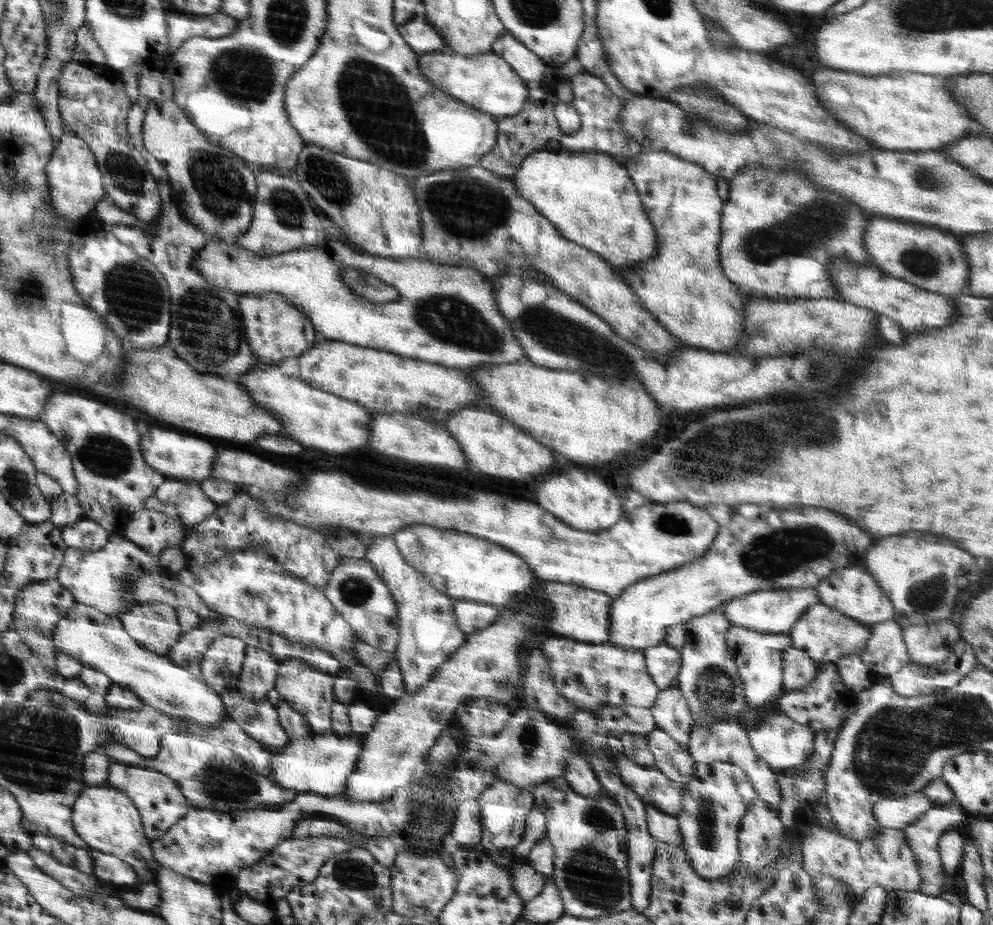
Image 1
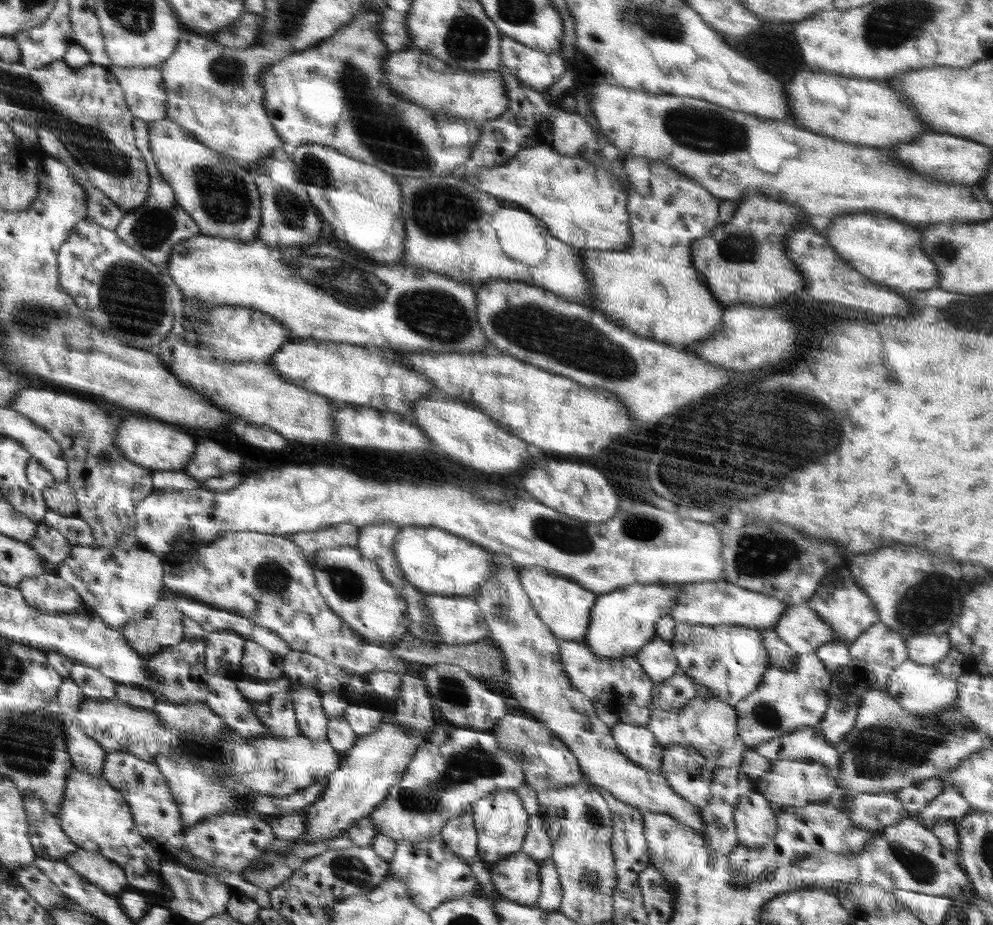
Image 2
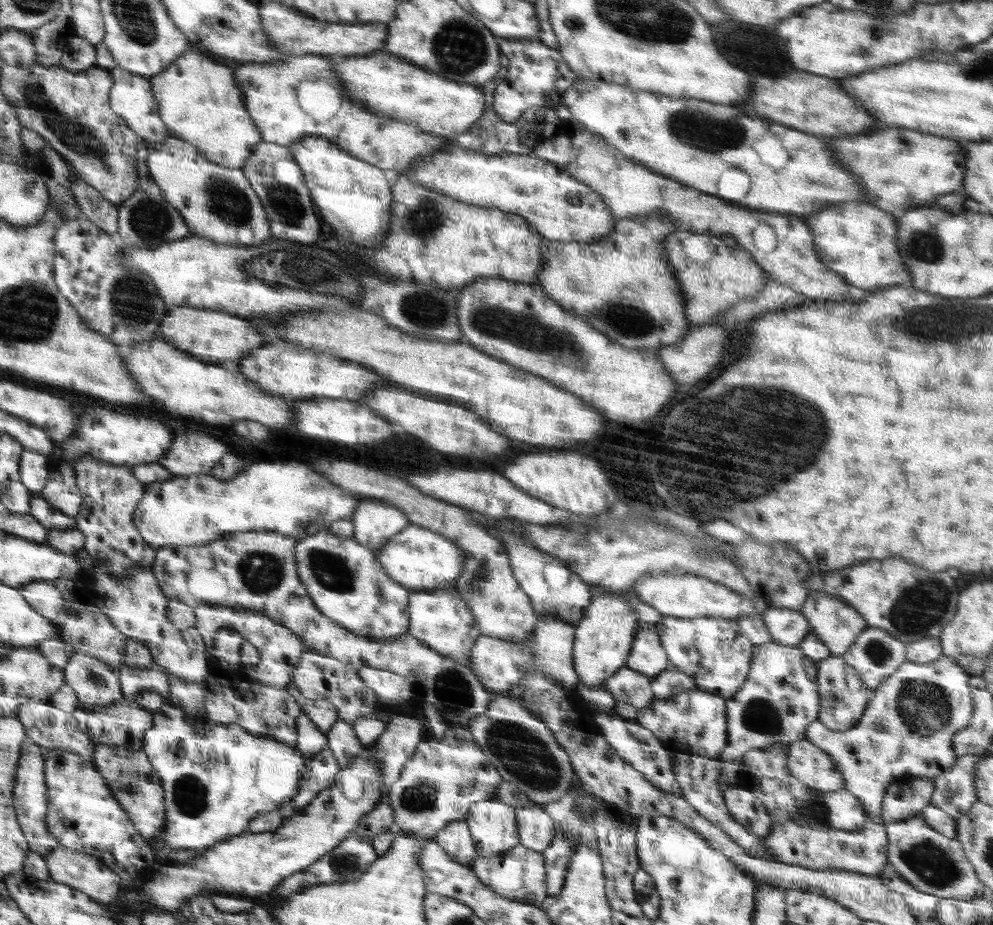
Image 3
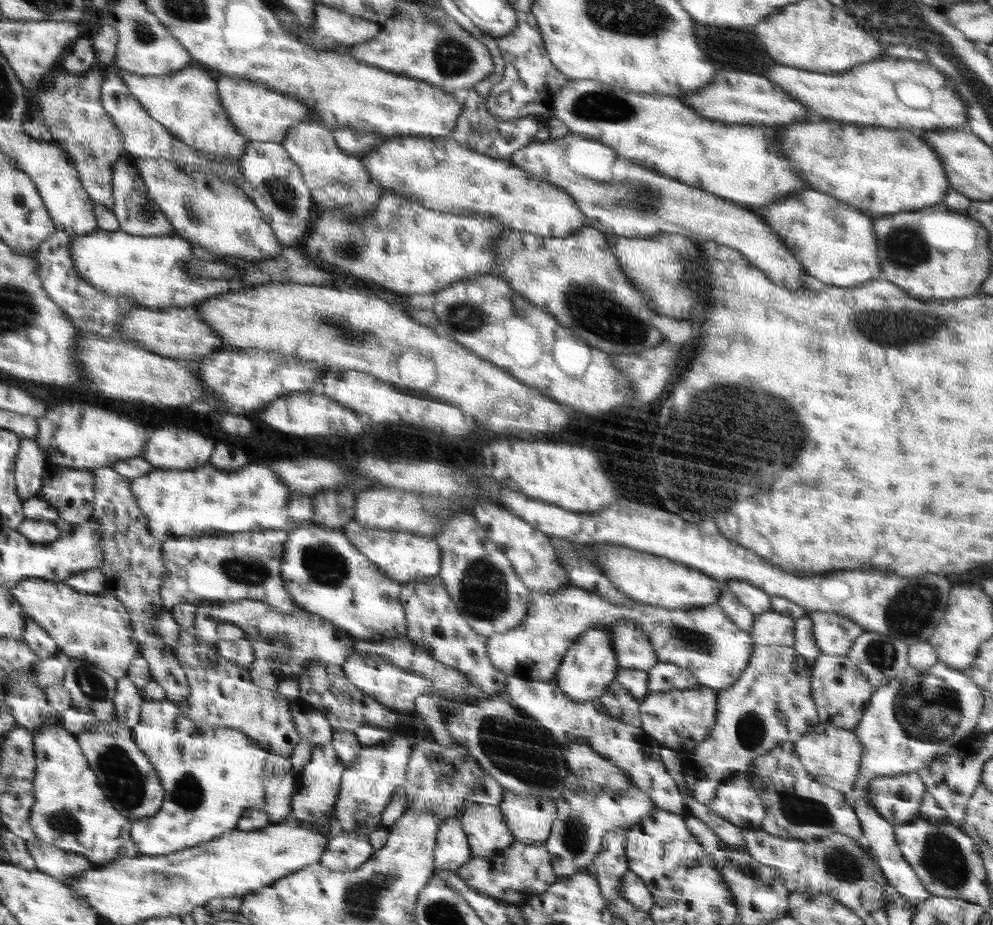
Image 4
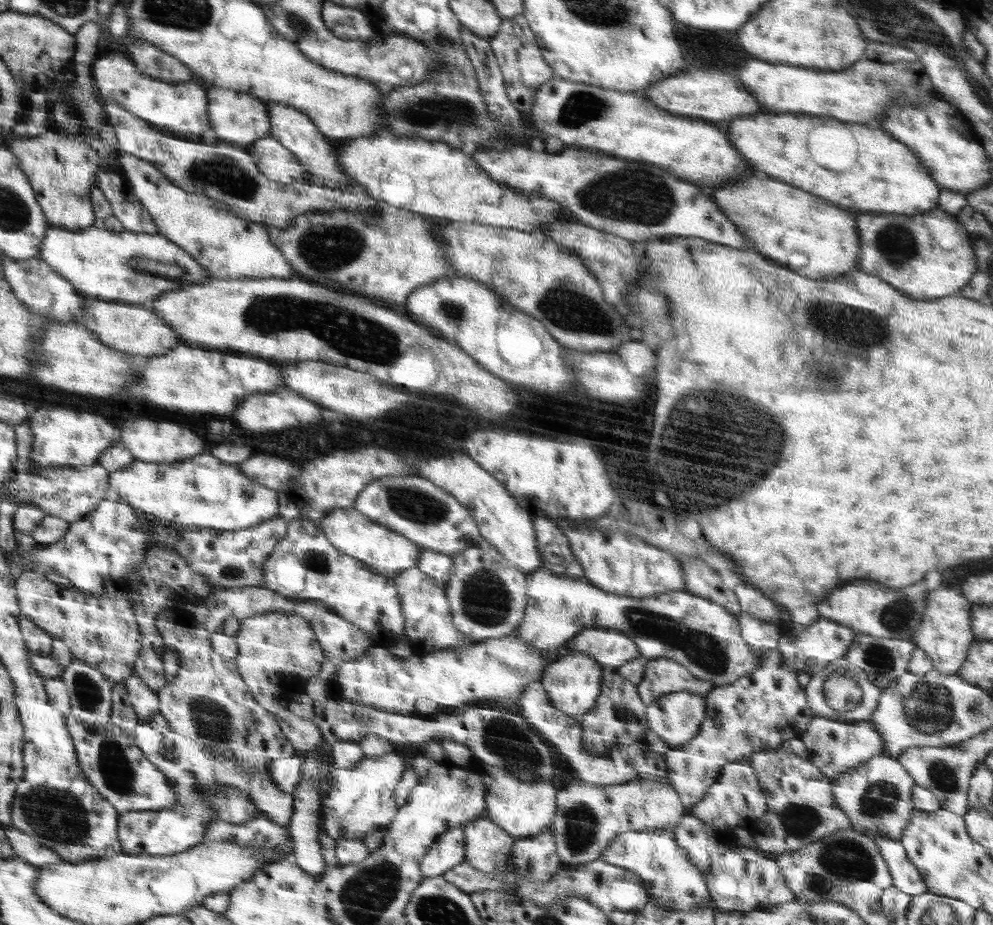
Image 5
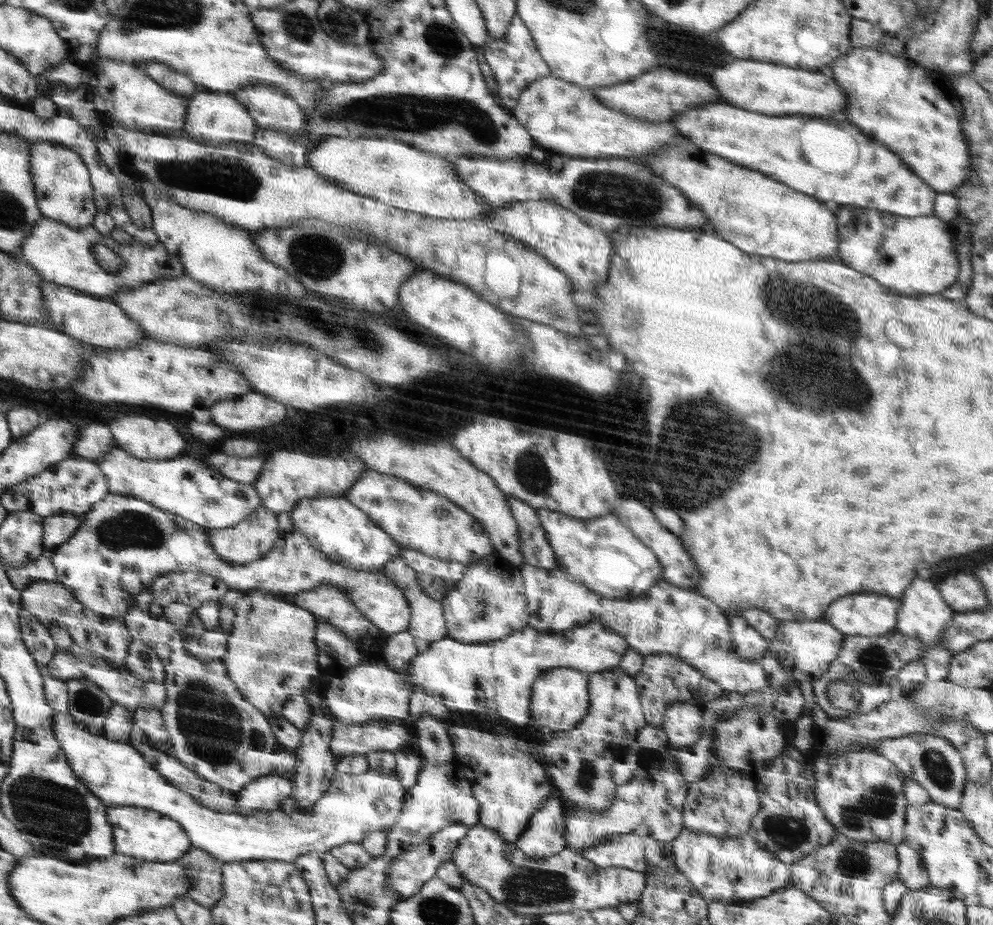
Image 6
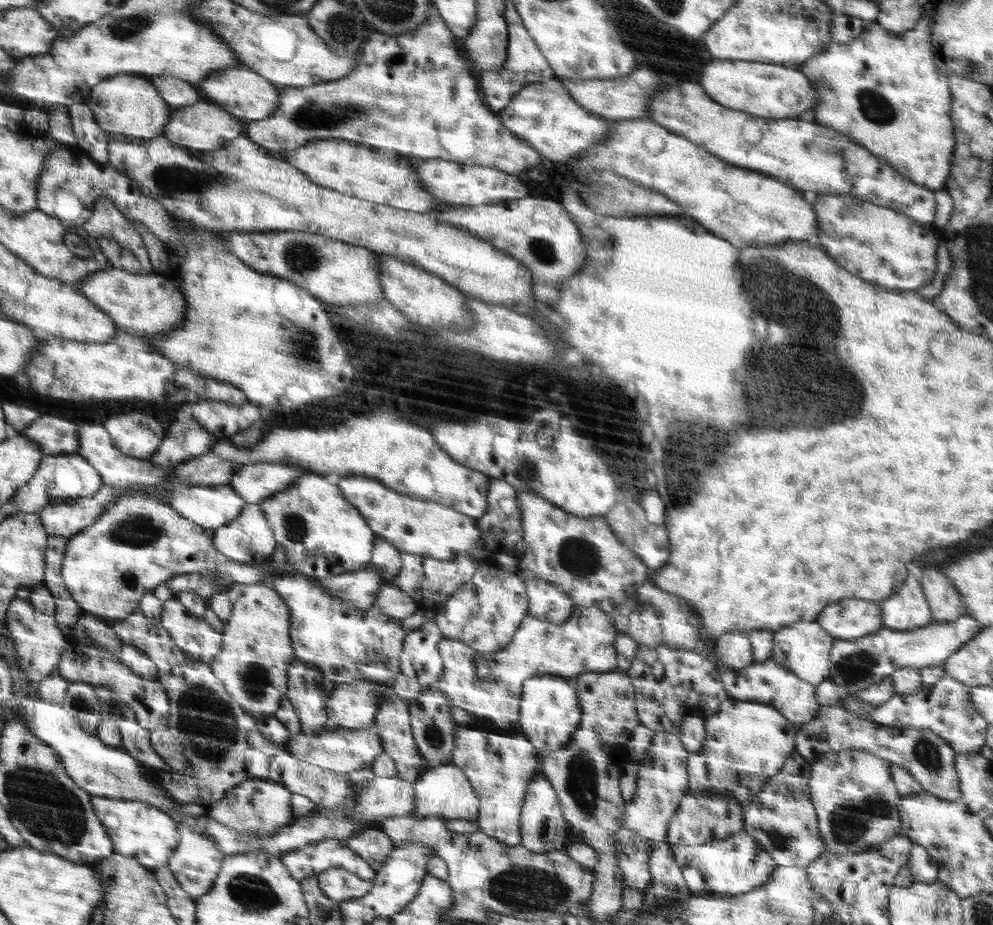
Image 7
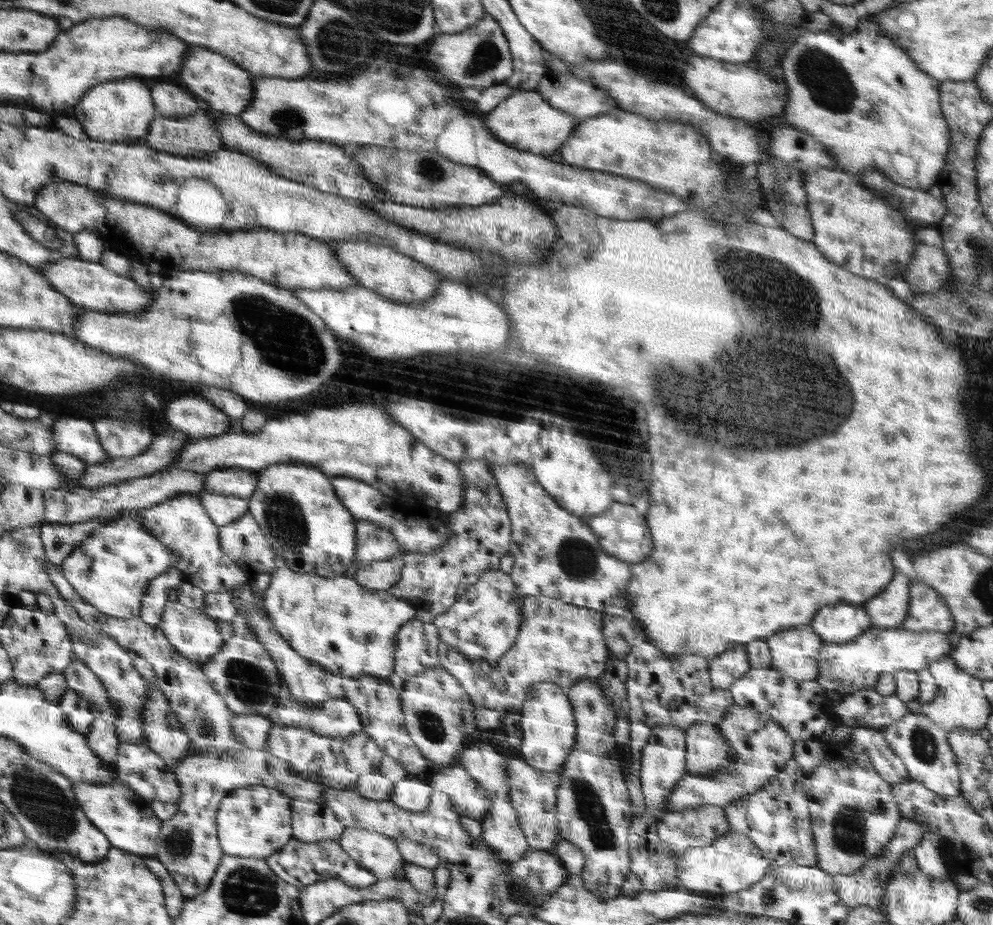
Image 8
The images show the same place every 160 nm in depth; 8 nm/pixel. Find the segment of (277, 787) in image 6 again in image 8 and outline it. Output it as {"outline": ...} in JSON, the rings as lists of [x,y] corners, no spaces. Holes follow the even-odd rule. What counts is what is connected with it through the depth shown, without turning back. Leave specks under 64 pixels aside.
{"outline":[[[262,785],[228,792],[218,811],[218,837],[225,855],[267,859],[292,836],[291,800],[286,794]]]}

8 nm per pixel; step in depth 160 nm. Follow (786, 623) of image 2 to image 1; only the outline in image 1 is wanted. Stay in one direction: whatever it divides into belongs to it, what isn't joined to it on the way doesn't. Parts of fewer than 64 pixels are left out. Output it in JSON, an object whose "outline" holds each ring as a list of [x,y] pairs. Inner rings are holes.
{"outline":[[[818,602],[805,611],[788,633],[796,650],[805,651],[815,662],[835,663],[849,654],[859,654],[870,636],[871,625],[861,624],[835,608]]]}

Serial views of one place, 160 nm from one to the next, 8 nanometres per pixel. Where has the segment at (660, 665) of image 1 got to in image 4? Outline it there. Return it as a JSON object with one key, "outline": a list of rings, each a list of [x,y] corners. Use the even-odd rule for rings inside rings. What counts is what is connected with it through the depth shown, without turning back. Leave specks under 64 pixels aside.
{"outline":[[[631,620],[615,622],[611,639],[621,669],[648,672],[656,666],[656,662],[660,662],[648,637]]]}

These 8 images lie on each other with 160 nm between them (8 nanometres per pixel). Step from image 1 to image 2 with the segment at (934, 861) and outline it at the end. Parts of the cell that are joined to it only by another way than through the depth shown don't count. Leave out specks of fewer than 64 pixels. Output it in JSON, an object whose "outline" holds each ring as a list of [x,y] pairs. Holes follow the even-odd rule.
{"outline":[[[948,777],[943,778],[943,787],[940,796],[916,815],[916,818],[929,829],[938,819],[955,822],[972,811],[968,802],[962,798],[962,794]]]}

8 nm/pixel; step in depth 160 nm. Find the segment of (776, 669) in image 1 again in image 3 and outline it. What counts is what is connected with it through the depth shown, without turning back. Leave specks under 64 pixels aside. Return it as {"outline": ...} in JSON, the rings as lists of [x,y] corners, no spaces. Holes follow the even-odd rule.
{"outline":[[[662,615],[653,627],[659,634],[668,661],[688,674],[698,689],[726,700],[732,698],[748,680],[755,645],[734,619],[720,617],[678,618]]]}

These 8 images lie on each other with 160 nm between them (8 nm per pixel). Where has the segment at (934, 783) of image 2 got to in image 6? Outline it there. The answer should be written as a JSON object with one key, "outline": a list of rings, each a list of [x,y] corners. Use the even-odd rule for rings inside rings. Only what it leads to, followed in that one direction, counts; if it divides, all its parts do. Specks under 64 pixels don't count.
{"outline":[[[874,750],[850,751],[838,754],[814,754],[813,755],[814,780],[816,803],[824,810],[824,816],[834,827],[835,834],[844,834],[846,838],[852,838],[860,842],[872,840],[886,841],[891,845],[903,842],[905,835],[905,812],[908,802],[904,797],[903,784],[906,780],[901,770],[878,754]]]}

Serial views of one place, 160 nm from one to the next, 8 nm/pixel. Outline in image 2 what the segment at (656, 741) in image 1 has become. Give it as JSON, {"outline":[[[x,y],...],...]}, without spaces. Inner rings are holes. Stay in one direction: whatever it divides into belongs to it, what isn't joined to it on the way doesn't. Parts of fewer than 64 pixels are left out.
{"outline":[[[680,745],[663,747],[661,755],[660,774],[675,792],[698,810],[706,807],[717,764],[706,760],[696,749]]]}

